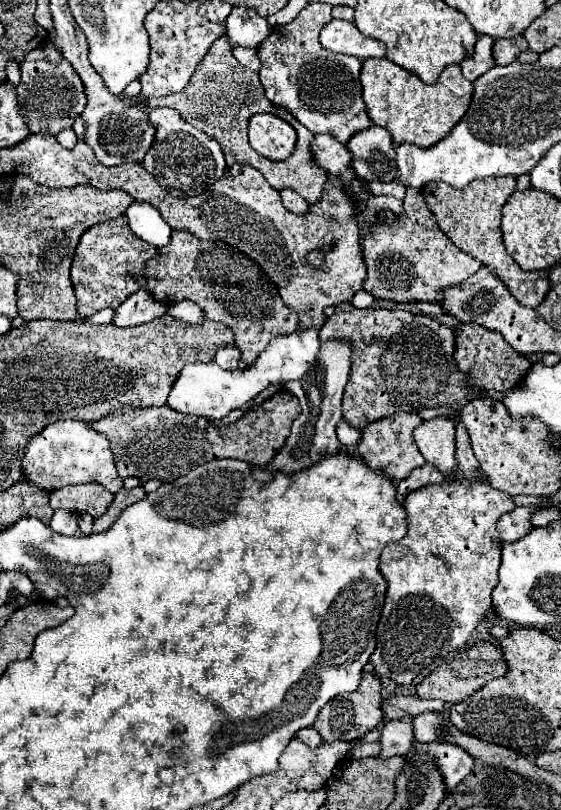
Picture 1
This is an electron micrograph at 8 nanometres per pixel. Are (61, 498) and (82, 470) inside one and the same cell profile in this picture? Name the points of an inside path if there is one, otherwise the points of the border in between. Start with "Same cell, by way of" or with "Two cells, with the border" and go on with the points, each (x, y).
Two cells, with the border (51, 492), (60, 487), (66, 487), (66, 485), (81, 485), (94, 482), (99, 483), (102, 487), (109, 490), (110, 493), (114, 494)

